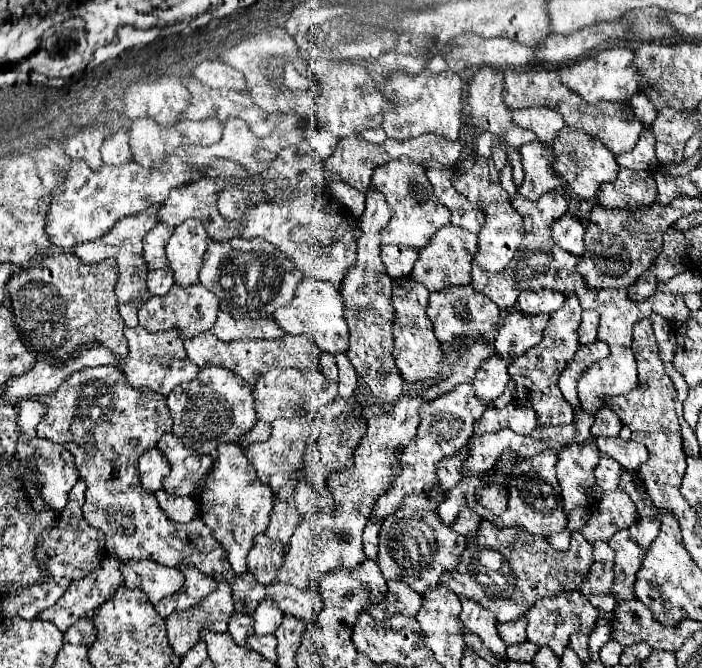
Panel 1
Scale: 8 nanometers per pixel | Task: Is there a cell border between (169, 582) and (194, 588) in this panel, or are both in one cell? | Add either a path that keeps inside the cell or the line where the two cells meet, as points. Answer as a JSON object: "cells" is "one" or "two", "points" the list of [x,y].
{"cells":"two","points":[[155,606],[162,602],[164,598],[176,595],[181,590],[181,587],[183,587],[184,575],[180,568]]}

